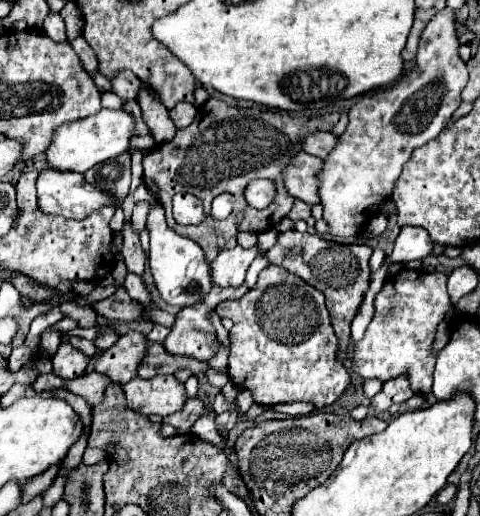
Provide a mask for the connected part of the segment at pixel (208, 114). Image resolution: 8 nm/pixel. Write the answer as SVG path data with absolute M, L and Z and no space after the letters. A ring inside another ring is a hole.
M211 98L203 106L199 106L195 122L191 126L177 130L173 140L157 144L153 150L149 150L149 154L143 158L143 182L165 206L169 226L173 226L175 222L171 214L173 194L189 192L203 202L205 220L197 226L175 224L175 232L197 242L203 248L207 262L211 262L223 248L235 246L235 234L239 230L265 232L265 230L275 228L281 222L281 218L289 214L293 200L283 188L281 170L301 150L301 138L307 132L321 130L323 128L321 124L323 122L319 122L319 118L305 118L299 114L273 110L265 106L233 108L225 104L223 100ZM255 178L273 180L277 194L275 194L275 200L267 208L253 214L253 208L245 202L243 192L247 184ZM223 192L233 194L239 202L239 208L245 210L245 220L241 222L239 228L235 226L235 214L239 210L233 210L227 220L211 218L211 202L215 196Z

